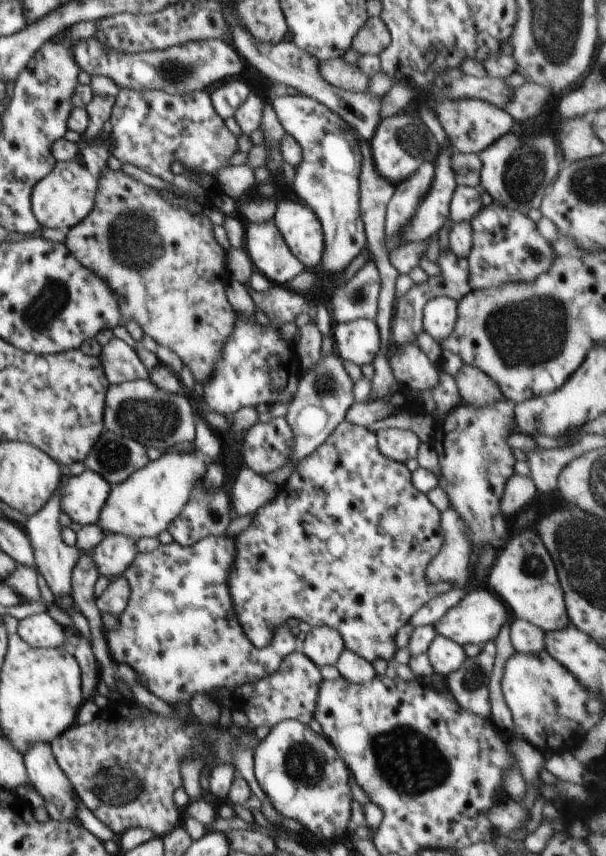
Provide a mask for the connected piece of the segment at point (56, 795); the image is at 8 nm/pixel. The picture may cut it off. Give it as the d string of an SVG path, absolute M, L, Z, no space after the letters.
M32 742L21 754L36 792L46 802L49 817L69 821L76 817L76 797L70 780L60 770L48 742Z

